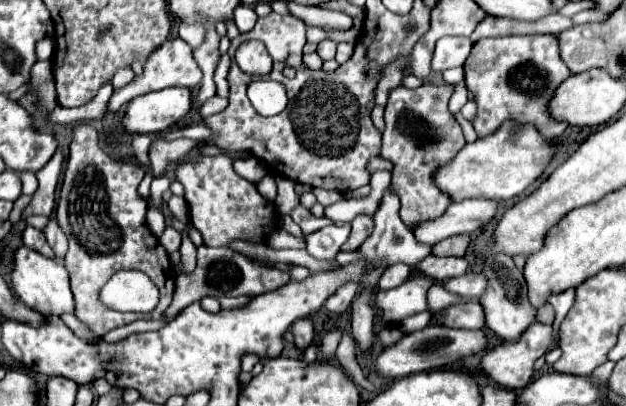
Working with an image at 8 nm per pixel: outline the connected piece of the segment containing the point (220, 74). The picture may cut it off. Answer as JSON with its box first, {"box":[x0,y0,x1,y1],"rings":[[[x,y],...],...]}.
{"box":[215,55,229,97],"rings":[[[221,55],[217,69],[215,69],[215,85],[217,85],[217,95],[227,97],[229,95],[229,83],[227,83],[227,71],[229,71],[229,57]]]}

